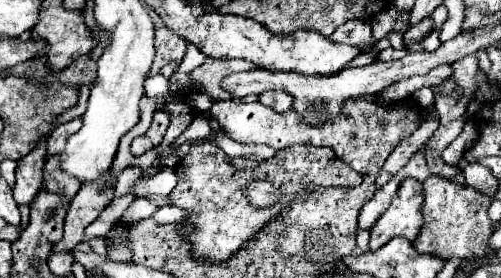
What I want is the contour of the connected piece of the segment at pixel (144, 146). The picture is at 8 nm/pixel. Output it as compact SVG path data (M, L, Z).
M138 136L138 138L134 138L134 142L132 142L132 154L134 156L140 156L140 154L144 154L144 152L148 152L148 150L152 150L154 148L154 144L150 144L150 140L146 138L146 136Z

